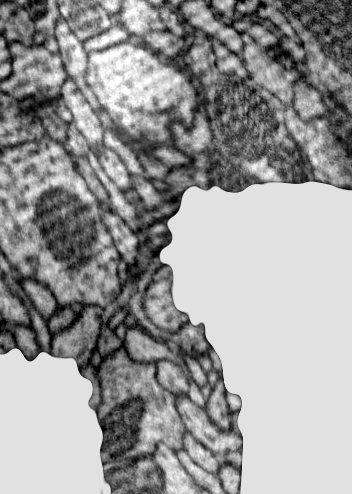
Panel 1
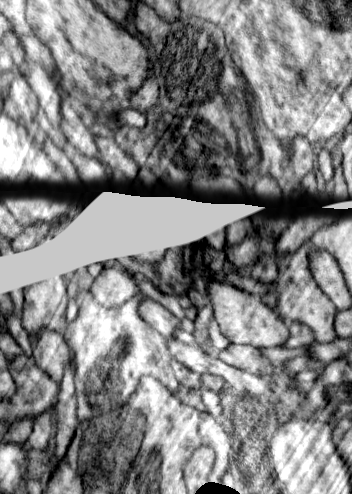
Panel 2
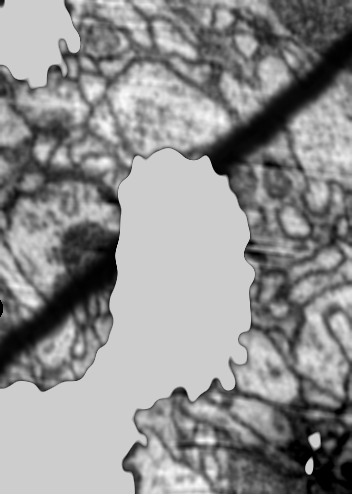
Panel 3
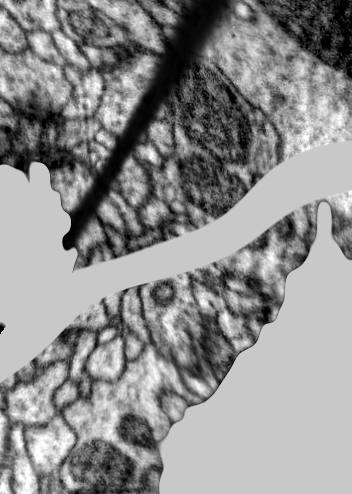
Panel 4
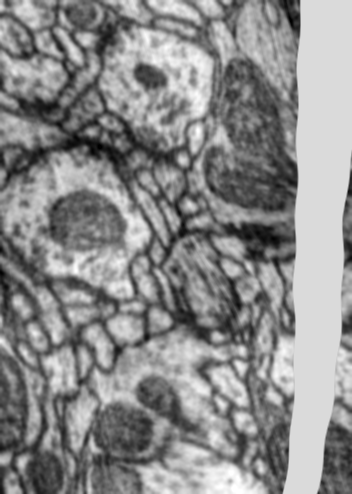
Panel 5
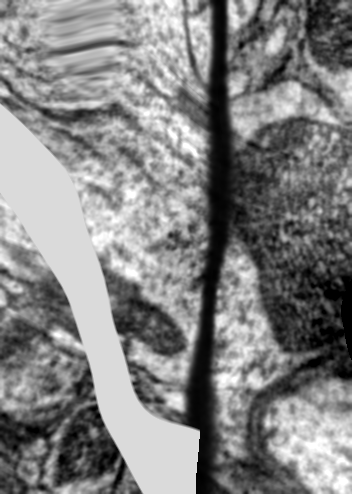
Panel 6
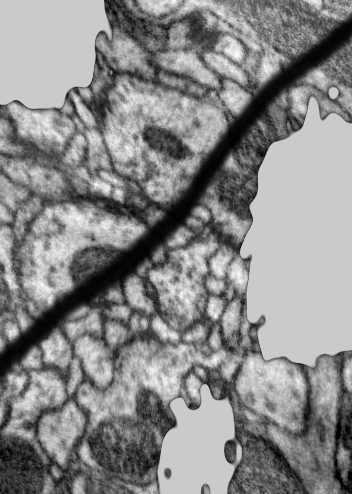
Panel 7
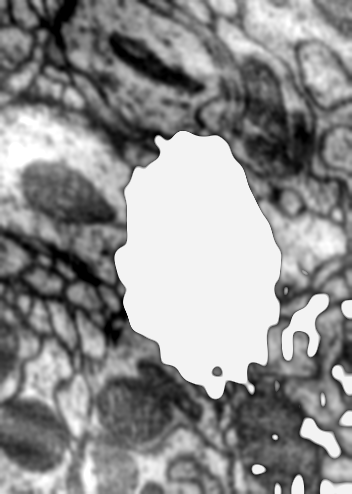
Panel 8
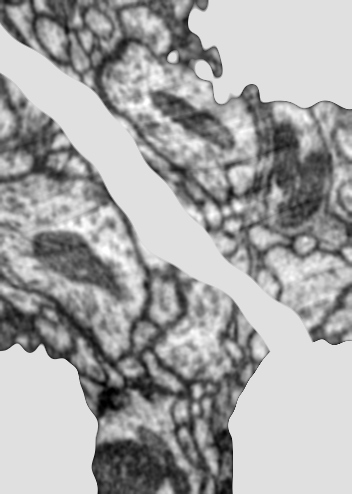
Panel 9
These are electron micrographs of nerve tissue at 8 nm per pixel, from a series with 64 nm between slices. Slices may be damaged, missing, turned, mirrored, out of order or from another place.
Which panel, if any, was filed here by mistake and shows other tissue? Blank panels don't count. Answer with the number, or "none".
6

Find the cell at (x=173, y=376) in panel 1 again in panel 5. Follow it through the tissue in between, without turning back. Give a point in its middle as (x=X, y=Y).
(x=234, y=388)

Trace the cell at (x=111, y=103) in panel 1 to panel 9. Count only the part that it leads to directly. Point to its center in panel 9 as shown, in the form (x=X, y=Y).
(x=191, y=118)

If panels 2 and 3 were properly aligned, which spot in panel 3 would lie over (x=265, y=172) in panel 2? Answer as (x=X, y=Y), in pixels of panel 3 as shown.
(x=293, y=202)

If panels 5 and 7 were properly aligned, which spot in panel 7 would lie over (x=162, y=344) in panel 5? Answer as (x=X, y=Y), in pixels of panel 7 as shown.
(x=146, y=342)

